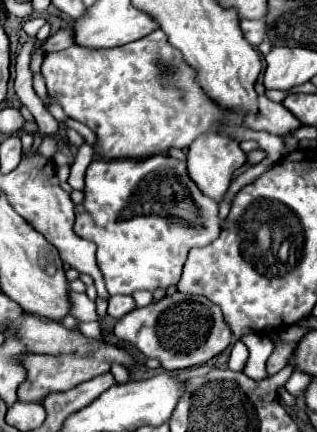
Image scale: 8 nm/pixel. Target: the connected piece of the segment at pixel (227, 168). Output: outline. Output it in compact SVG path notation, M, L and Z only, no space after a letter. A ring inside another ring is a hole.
M208 132L206 136L200 136L198 140L194 140L194 144L190 146L188 164L186 166L188 166L190 178L200 188L200 192L220 204L224 200L224 194L230 188L234 172L238 168L242 168L244 164L246 164L246 154L240 150L240 146L238 146L238 142L234 138Z

